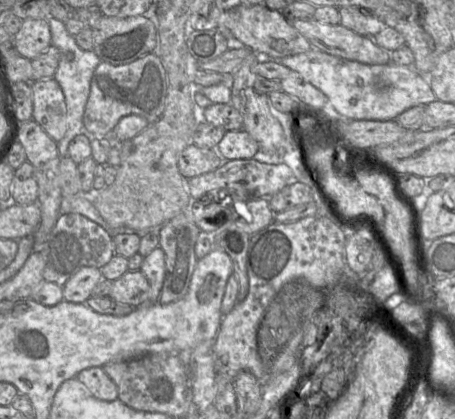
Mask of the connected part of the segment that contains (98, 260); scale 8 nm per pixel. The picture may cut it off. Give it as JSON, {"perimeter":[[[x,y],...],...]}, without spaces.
{"perimeter":[[[61,213],[41,246],[44,255],[44,281],[63,286],[80,268],[84,266],[101,269],[115,255],[113,239],[97,223],[78,213]]]}

